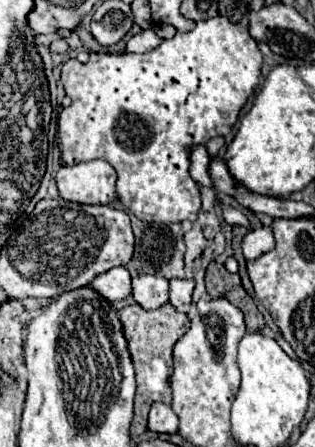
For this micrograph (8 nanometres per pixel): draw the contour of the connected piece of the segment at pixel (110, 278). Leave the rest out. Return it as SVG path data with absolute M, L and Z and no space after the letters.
M114 267L104 275L98 275L90 285L108 301L124 301L130 297L130 273L126 267Z

